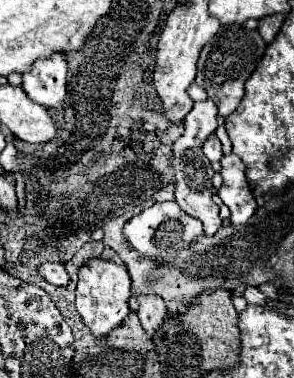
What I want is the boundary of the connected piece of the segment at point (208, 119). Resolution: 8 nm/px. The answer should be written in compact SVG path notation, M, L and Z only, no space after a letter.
M211 99L203 101L203 103L195 103L193 109L189 111L189 115L185 117L185 131L183 135L175 141L173 145L173 157L171 157L171 167L175 173L175 201L179 203L179 207L199 219L203 223L203 233L205 235L215 235L217 229L221 227L221 217L219 217L219 205L213 203L213 193L211 193L211 179L213 179L213 169L209 159L203 155L201 145L207 139L207 135L215 133L217 129L217 107Z

